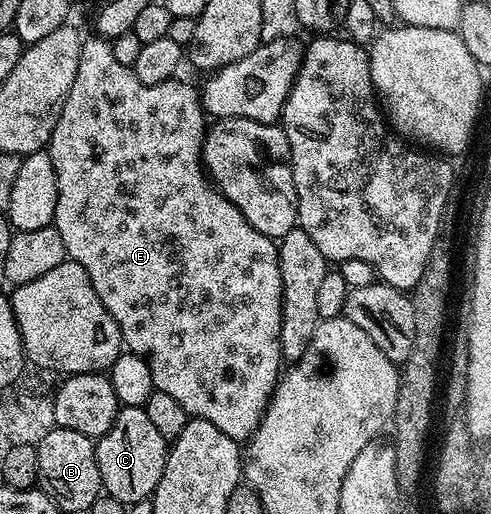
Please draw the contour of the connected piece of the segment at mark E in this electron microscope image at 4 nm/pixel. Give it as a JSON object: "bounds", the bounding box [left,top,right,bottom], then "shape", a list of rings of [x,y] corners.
{"bounds":[46,35,285,442],"shape":[[[89,35],[82,46],[82,54],[78,62],[78,74],[74,74],[74,86],[70,86],[70,94],[66,94],[66,102],[62,106],[62,114],[58,114],[58,122],[52,131],[52,137],[46,151],[54,162],[54,174],[58,178],[58,202],[54,226],[58,234],[62,234],[62,246],[68,251],[67,259],[73,260],[90,278],[102,306],[118,322],[120,339],[123,347],[135,356],[141,356],[150,366],[150,374],[154,378],[154,389],[162,394],[170,394],[188,412],[189,417],[197,420],[209,420],[222,430],[231,440],[247,442],[258,430],[264,412],[268,409],[268,401],[272,391],[280,381],[282,367],[285,363],[284,351],[280,335],[282,334],[282,270],[278,262],[280,253],[277,241],[273,237],[254,230],[234,206],[215,187],[205,169],[202,167],[204,154],[204,133],[206,131],[206,113],[202,96],[180,78],[166,82],[158,82],[158,86],[146,86],[138,82],[131,68],[122,66],[112,53],[112,41],[102,36]]]}

